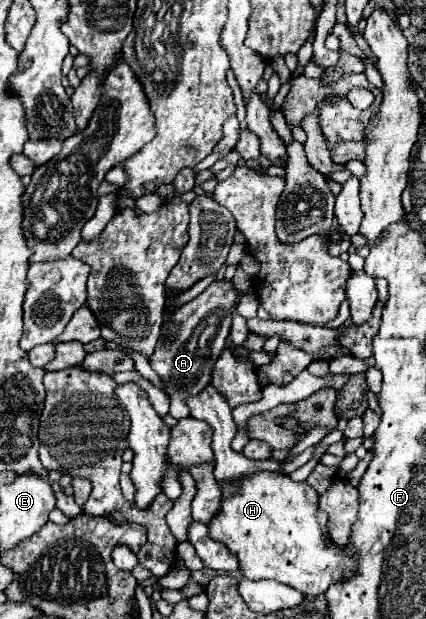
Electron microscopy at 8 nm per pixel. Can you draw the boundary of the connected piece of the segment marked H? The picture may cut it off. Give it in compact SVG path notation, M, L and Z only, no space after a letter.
M255 473L251 477L243 477L239 491L229 487L223 491L221 513L213 517L209 531L213 539L225 543L229 551L239 557L239 571L243 577L251 581L275 579L301 591L305 597L319 597L329 585L357 573L357 555L347 553L345 547L325 539L327 515L319 511L317 499L315 489L311 489L307 483L295 483L283 473Z

